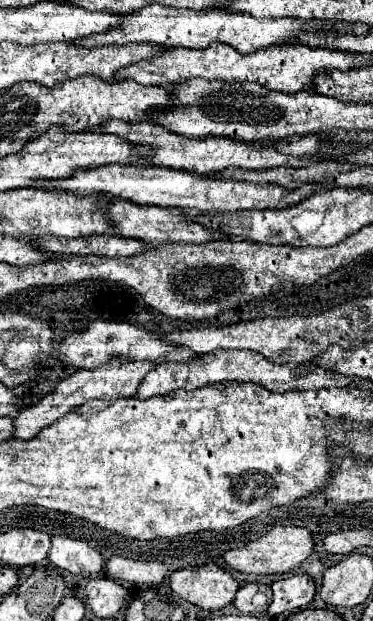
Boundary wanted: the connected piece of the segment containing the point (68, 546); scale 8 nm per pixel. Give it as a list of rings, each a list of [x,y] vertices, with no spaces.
[[[64,535],[52,537],[48,559],[60,569],[84,577],[98,577],[104,567],[104,559],[94,547],[80,539],[70,539]]]

